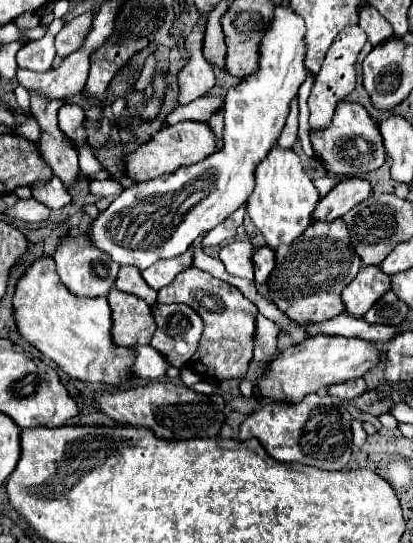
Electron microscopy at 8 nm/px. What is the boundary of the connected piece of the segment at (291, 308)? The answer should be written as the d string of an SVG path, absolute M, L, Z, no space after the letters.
M336 219L332 223L316 221L294 245L280 245L276 249L276 267L268 277L268 299L288 315L294 323L320 323L344 311L340 293L358 275L360 257L350 245L346 223Z

